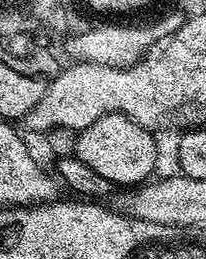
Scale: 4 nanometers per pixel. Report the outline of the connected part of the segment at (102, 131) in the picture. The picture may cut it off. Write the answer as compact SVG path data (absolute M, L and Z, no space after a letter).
M104 115L99 121L91 121L77 136L76 157L95 169L114 185L129 189L140 185L154 174L157 167L157 143L150 128L131 121L126 115Z

